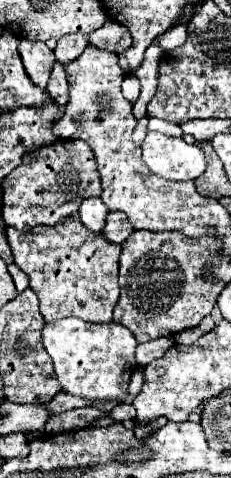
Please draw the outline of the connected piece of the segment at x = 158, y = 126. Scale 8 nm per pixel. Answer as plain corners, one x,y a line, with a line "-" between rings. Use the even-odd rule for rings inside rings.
150,118
150,122
148,122
148,130
150,130
150,132
172,134
172,136
180,136
180,134
182,134
182,132
180,132
180,128
178,128
176,124
168,124
168,122
160,120
160,118

